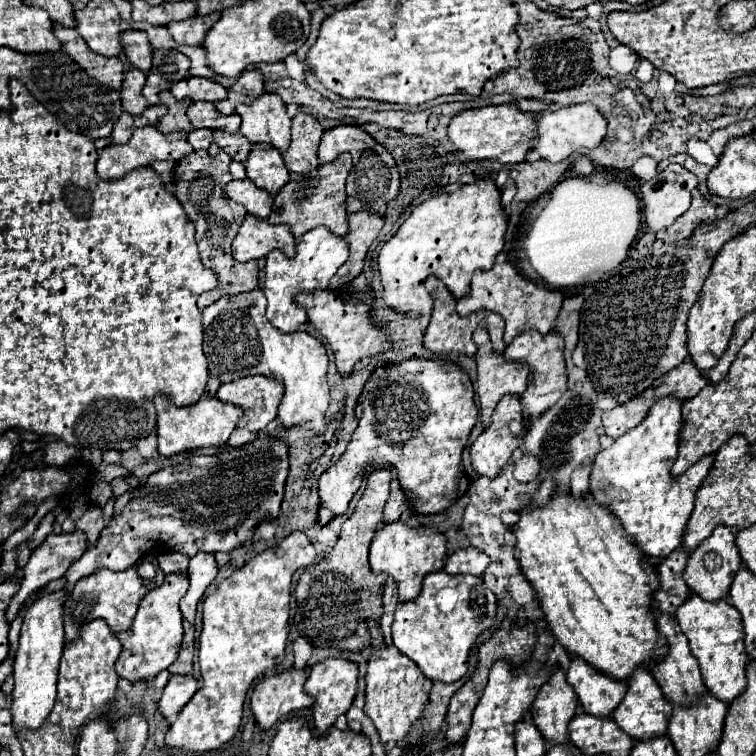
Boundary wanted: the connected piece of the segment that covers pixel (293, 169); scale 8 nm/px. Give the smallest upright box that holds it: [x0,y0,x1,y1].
[284,113,322,175]

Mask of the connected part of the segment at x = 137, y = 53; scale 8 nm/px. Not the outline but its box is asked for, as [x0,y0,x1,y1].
[120,29,152,73]

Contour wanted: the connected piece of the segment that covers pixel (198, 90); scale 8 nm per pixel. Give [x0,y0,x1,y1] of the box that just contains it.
[172,77,228,103]

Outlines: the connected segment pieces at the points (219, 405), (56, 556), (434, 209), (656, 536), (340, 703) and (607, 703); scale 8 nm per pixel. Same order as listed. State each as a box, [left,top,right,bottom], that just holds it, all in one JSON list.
[[154,395,242,457],[6,531,88,621],[378,179,508,315],[590,397,714,559],[304,659,358,733],[566,657,628,717]]

